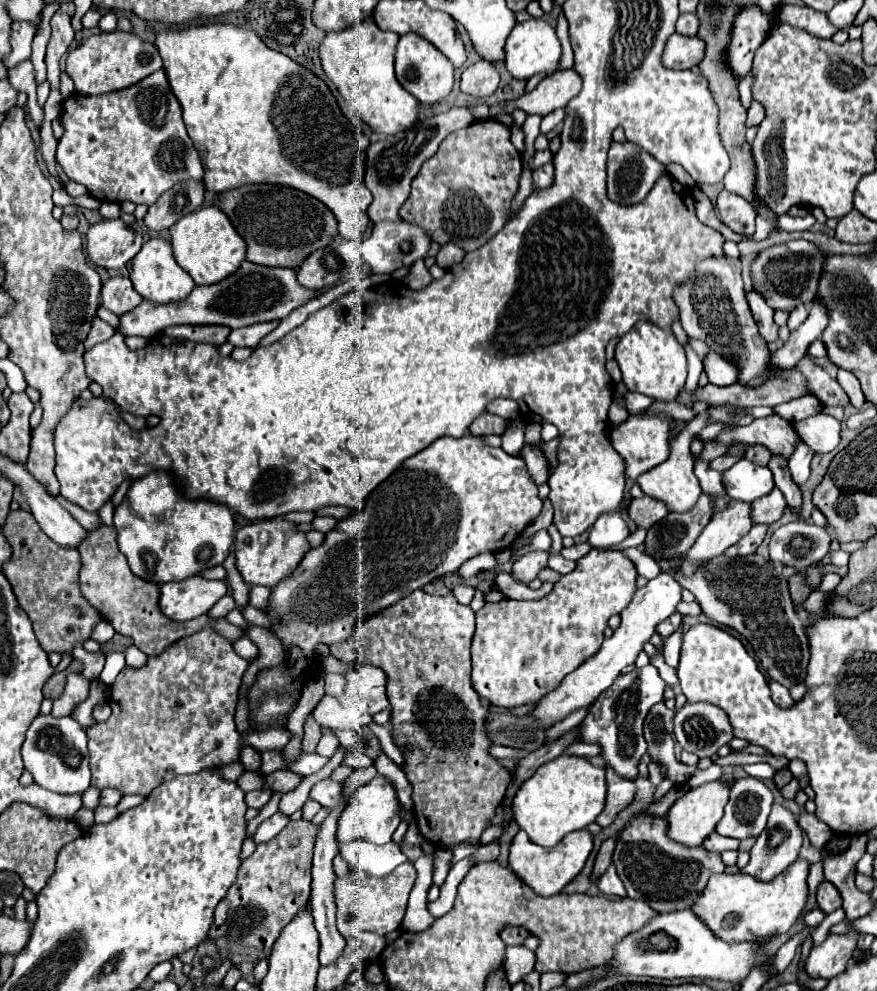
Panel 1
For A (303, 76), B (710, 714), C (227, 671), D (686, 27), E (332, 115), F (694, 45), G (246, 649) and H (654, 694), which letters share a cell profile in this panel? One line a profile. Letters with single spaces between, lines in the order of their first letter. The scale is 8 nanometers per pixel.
A E
B
C
D
F
G
H

